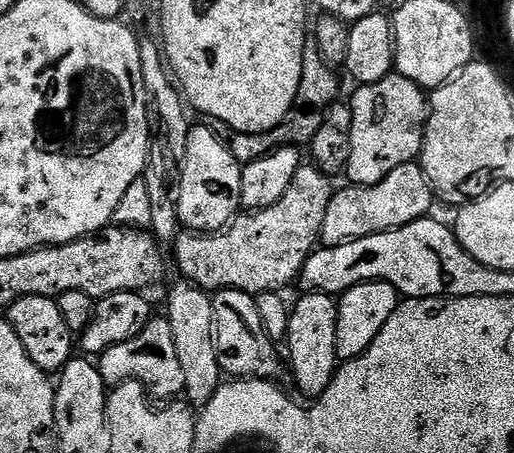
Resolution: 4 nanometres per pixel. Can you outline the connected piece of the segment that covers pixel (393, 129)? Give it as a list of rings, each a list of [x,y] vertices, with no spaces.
[[[396,71],[379,83],[360,86],[356,91],[358,93],[351,98],[351,159],[347,177],[354,185],[374,185],[379,183],[379,179],[387,179],[387,175],[395,171],[395,167],[403,167],[403,163],[411,163],[420,158],[425,138],[425,124],[429,121],[429,98],[426,90],[411,83],[411,79],[402,77]]]

